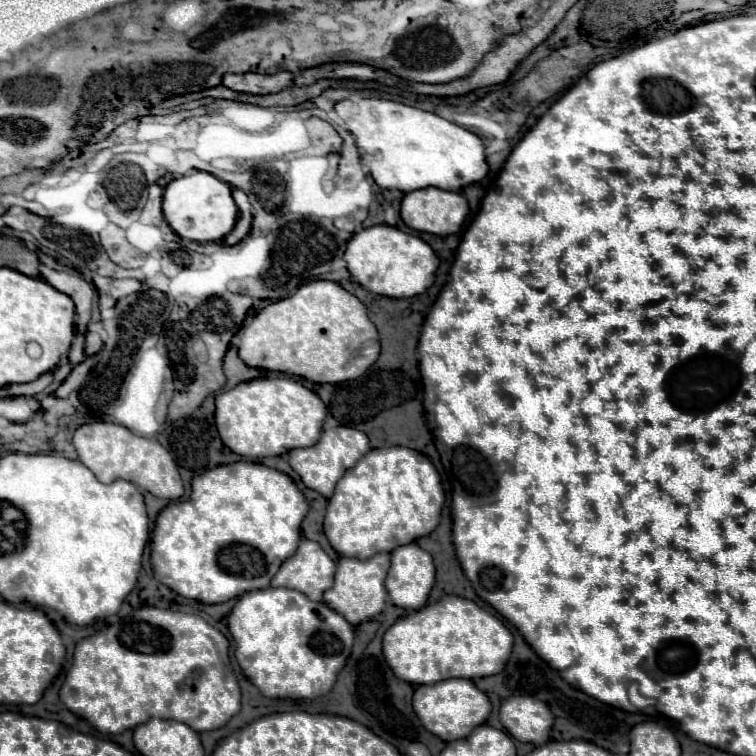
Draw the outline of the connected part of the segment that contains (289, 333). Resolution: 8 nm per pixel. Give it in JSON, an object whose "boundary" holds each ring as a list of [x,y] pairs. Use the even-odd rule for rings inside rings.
{"boundary":[[[329,280],[303,284],[293,296],[265,306],[239,336],[239,358],[247,366],[301,376],[317,384],[355,380],[379,358],[379,334],[365,306]]]}

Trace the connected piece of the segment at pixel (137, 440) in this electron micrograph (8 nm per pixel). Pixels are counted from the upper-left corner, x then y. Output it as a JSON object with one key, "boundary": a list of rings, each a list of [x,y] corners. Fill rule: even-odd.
{"boundary":[[[91,422],[75,430],[73,446],[79,454],[79,460],[103,484],[111,484],[115,480],[129,480],[137,488],[167,500],[179,500],[185,492],[171,454],[155,438],[135,436],[125,426],[119,426],[113,422]]]}

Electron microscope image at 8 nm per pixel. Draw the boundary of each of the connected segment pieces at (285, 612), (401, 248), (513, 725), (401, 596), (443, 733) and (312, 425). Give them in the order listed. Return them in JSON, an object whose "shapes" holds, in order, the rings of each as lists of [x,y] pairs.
{"shapes":[[[[265,588],[243,594],[227,618],[237,642],[237,662],[243,674],[267,698],[325,696],[345,666],[353,646],[353,626],[323,602],[313,602],[297,590]]],[[[387,224],[357,232],[347,242],[345,262],[355,282],[373,294],[389,298],[413,298],[423,294],[435,282],[435,272],[439,268],[439,258],[425,240]]],[[[511,696],[501,704],[499,720],[507,732],[519,742],[547,744],[553,728],[553,714],[541,700],[533,696]]],[[[415,542],[393,550],[391,568],[385,582],[393,604],[417,610],[429,600],[433,584],[435,564],[429,552],[419,548]]],[[[451,678],[451,680],[441,680],[439,684],[419,686],[413,694],[413,708],[421,724],[431,734],[443,738],[445,742],[451,742],[467,738],[475,726],[483,724],[491,712],[491,702],[487,694],[481,692],[471,680]]],[[[291,376],[255,378],[243,382],[227,392],[221,392],[215,404],[215,424],[223,444],[235,454],[247,458],[281,456],[293,448],[315,444],[327,414],[321,398]]]]}

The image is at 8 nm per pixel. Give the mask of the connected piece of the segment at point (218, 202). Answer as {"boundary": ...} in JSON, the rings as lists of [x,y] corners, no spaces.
{"boundary":[[[191,170],[167,184],[163,194],[163,214],[173,232],[195,242],[223,240],[237,222],[237,206],[231,198],[231,186],[217,176],[201,170]]]}

